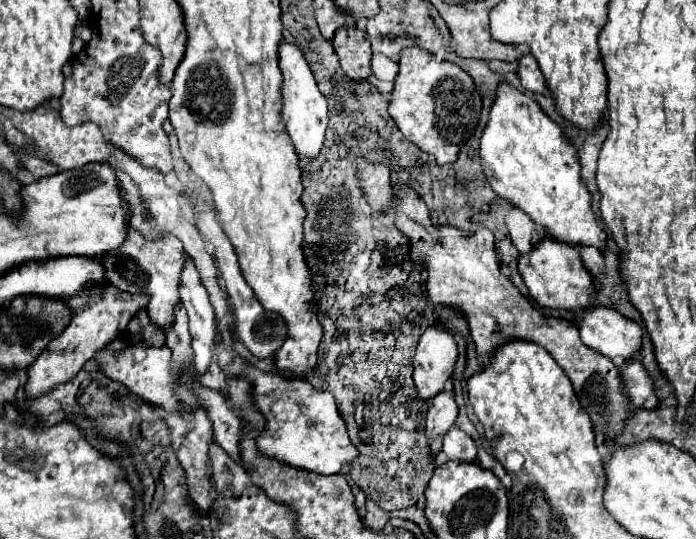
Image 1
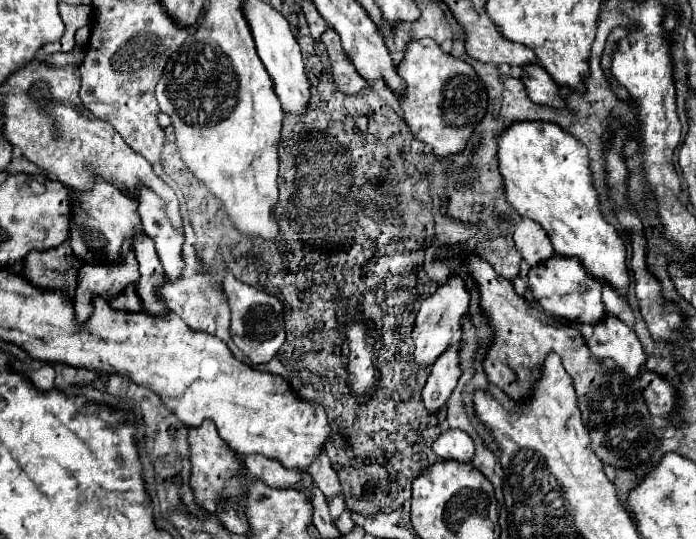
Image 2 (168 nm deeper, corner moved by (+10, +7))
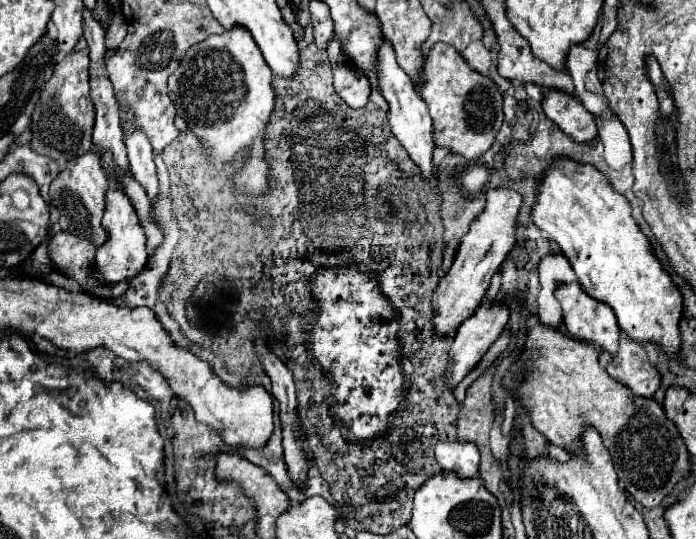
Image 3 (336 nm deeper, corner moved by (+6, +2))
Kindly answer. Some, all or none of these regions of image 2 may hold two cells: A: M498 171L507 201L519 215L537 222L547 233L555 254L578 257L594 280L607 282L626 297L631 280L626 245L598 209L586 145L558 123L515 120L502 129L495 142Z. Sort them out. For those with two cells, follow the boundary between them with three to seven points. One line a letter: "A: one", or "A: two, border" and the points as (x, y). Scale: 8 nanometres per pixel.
A: one

